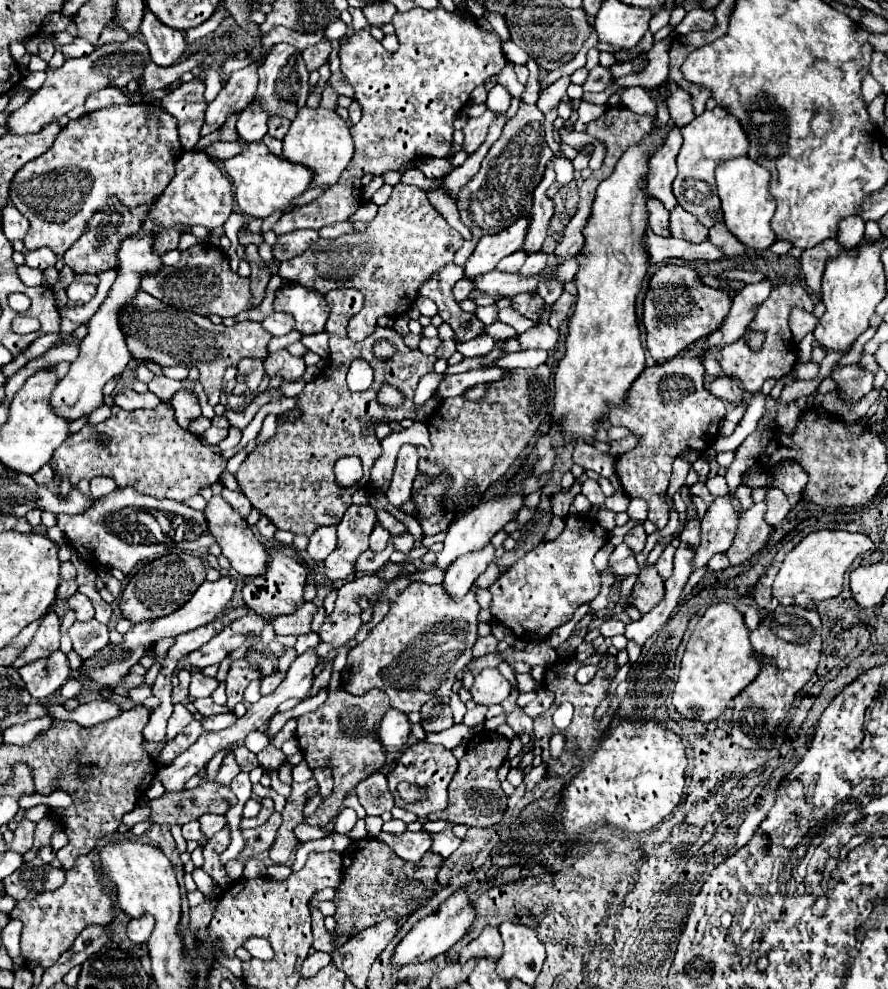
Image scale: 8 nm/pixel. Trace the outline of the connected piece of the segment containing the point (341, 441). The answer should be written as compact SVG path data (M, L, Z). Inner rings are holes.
M335 289L331 293L325 295L329 307L331 307L331 315L329 315L329 321L325 325L325 331L329 333L329 349L331 349L331 355L329 355L329 365L323 369L323 373L313 379L311 383L305 385L305 389L301 391L299 395L299 405L305 415L295 421L295 423L279 423L277 425L277 433L273 439L269 439L263 447L255 447L255 451L243 461L243 465L239 467L237 471L237 481L239 485L243 487L243 493L247 495L247 499L251 501L251 505L255 509L259 509L263 515L267 515L273 525L277 529L285 529L285 531L291 531L295 535L311 535L317 527L321 525L337 525L345 513L345 509L351 505L351 491L349 489L341 489L337 483L335 483L335 475L333 475L333 463L339 459L339 457L345 457L345 455L357 455L361 457L363 461L363 469L365 469L365 475L369 475L375 459L381 455L381 445L375 437L375 427L379 423L389 423L391 419L387 417L389 415L389 409L387 407L381 407L375 399L381 383L391 383L395 387L399 387L399 391L403 391L403 395L407 397L405 405L397 409L397 421L403 421L405 418L410 418L416 421L425 422L431 414L435 413L435 409L439 407L441 403L441 397L439 395L433 395L427 403L423 405L415 405L413 403L413 395L415 395L415 389L417 389L417 383L423 375L427 375L429 371L433 371L433 365L437 361L435 355L425 355L421 353L419 349L409 349L405 343L403 343L403 335L399 335L395 329L389 329L389 327L377 327L373 335L369 335L365 341L361 343L353 343L349 337L347 337L347 323L349 319L359 311L359 305L363 301L363 293L357 291L357 289ZM377 339L389 339L395 347L397 347L397 353L391 361L381 361L377 357L371 357L367 359L369 365L373 367L375 371L375 381L373 385L367 389L367 391L361 391L361 393L351 393L347 383L345 383L345 375L347 375L347 369L349 369L349 355L373 355L371 353L371 345L377 341Z

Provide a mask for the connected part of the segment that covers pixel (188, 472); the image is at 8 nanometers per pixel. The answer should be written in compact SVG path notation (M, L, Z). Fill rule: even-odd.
M165 403L155 409L135 411L111 407L109 419L97 425L87 423L79 433L67 437L51 459L55 463L55 473L61 479L69 479L71 489L77 489L81 479L91 481L93 477L105 475L115 479L119 487L137 483L139 493L175 501L187 501L187 497L211 487L219 481L219 475L225 469L221 451L181 429L175 423L173 409Z

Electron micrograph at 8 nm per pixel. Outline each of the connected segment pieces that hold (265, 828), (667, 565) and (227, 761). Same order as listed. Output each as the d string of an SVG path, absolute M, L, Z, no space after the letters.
M273 813L265 825L255 827L255 829L243 829L245 849L241 857L251 857L251 855L259 855L267 851L275 841L279 825L281 825L281 813Z
M667 545L665 551L661 553L661 557L655 563L655 569L657 569L657 573L663 579L667 579L671 575L671 571L673 571L673 555L675 555L675 547L673 545Z
M229 749L227 755L225 755L225 759L223 759L223 765L221 765L221 769L219 769L217 777L215 777L215 781L217 781L217 783L223 783L223 785L229 785L231 779L233 779L239 771L241 771L241 769L239 769L239 765L237 765L237 761L235 761L233 749Z

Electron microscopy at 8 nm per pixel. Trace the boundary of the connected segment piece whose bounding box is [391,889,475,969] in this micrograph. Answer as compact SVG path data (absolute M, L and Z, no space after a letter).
M457 891L453 893L441 907L435 915L429 915L425 919L421 919L395 947L393 955L391 955L391 965L395 969L401 969L405 965L413 965L413 963L425 963L425 961L431 961L443 953L447 953L467 931L467 927L473 923L475 919L475 911L473 907L469 905L467 901L467 895L465 891Z

